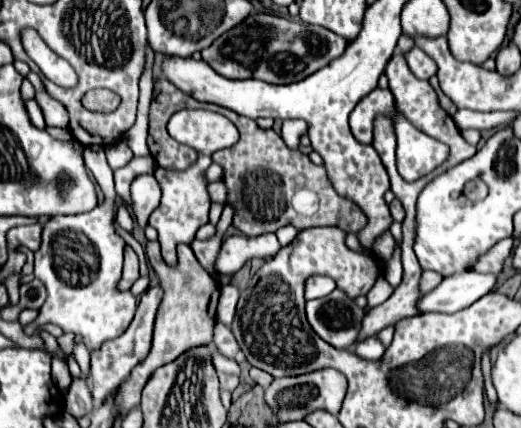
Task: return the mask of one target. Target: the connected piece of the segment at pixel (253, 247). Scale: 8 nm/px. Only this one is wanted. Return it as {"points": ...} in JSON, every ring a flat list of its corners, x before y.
{"points":[[262,234,256,238,230,236,224,240,222,250,216,260,218,274,238,272,246,260,252,258,272,258,280,250,276,234]]}

